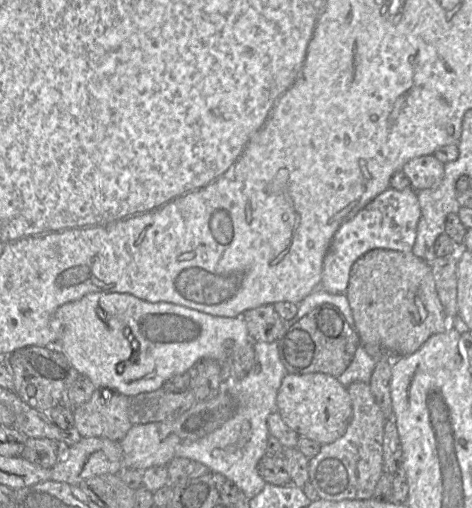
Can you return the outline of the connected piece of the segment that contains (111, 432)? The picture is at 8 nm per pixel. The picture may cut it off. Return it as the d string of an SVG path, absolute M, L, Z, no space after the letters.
M97 389L84 404L72 408L74 427L82 438L98 437L120 441L133 426L129 419L130 397Z

